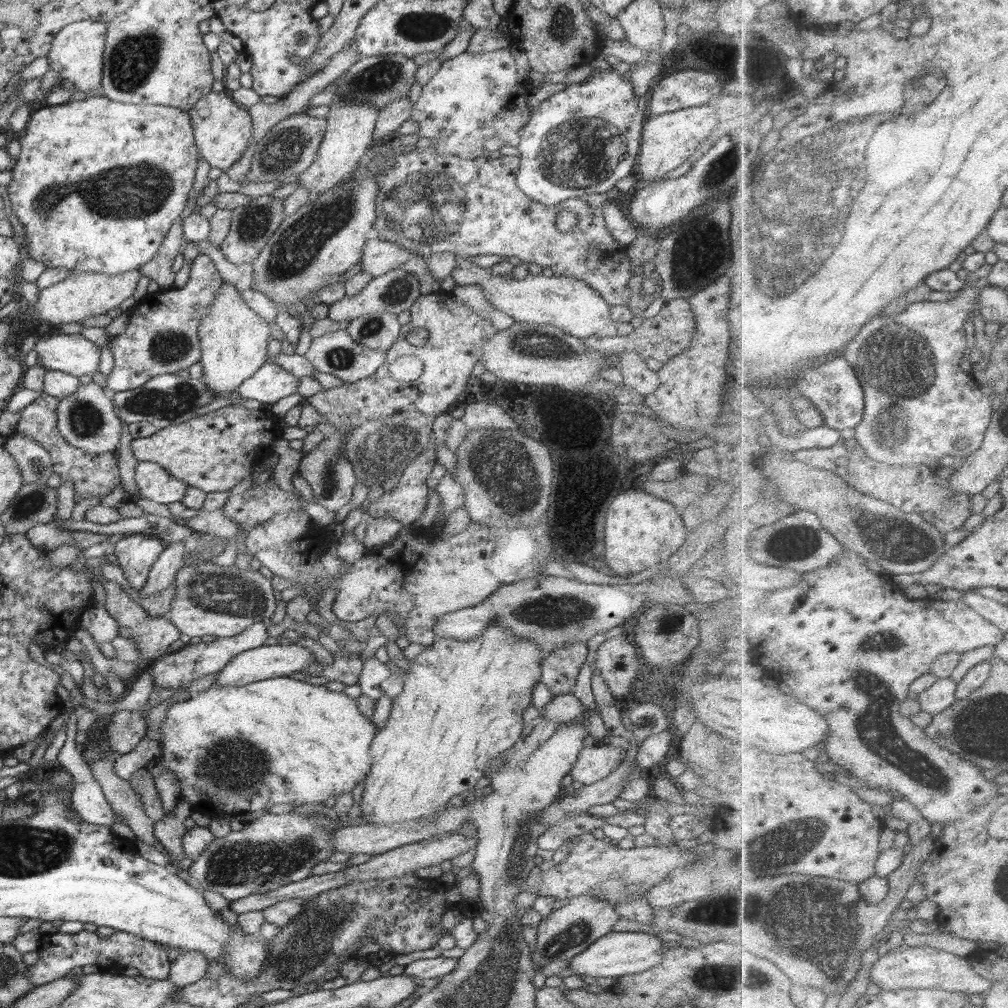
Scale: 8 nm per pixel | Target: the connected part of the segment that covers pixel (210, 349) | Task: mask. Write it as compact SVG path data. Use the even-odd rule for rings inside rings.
M222 281L220 289L217 290L214 302L207 306L207 313L199 324L199 341L201 348L200 364L203 368L201 380L206 388L213 392L216 397L228 398L235 395L237 388L268 360L267 344L270 342L270 325L260 315L250 309L244 298L232 286Z

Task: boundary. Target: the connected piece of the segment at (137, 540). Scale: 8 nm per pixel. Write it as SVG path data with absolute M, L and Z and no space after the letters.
M141 533L125 536L116 542L113 547L116 562L134 590L144 586L152 566L166 547L154 535Z

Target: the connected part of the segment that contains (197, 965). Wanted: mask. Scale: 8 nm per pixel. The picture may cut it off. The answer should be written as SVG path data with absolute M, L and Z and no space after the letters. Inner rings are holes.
M197 950L181 953L177 960L171 963L168 981L174 982L174 987L182 989L183 987L198 983L206 977L210 963L206 961L203 954Z

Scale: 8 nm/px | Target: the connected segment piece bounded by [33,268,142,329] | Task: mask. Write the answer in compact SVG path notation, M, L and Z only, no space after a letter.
M139 268L116 276L97 272L73 272L62 282L40 291L33 304L37 312L37 320L42 324L47 322L55 329L60 324L79 323L84 318L104 314L134 295L141 276Z

